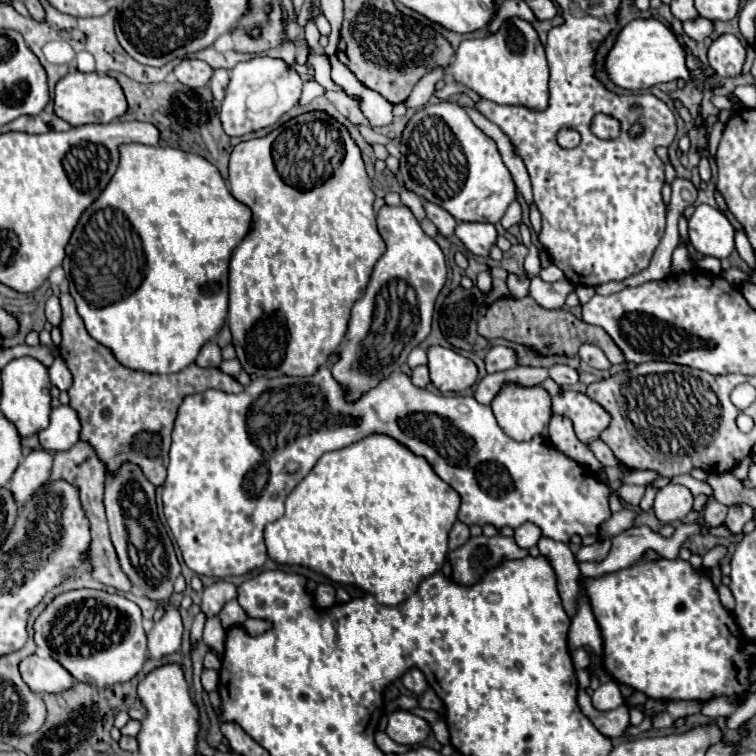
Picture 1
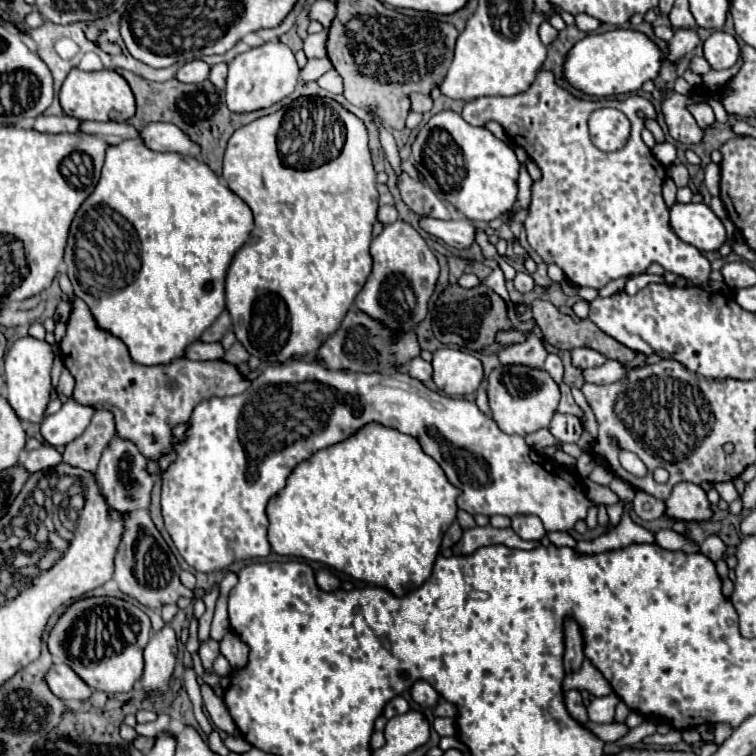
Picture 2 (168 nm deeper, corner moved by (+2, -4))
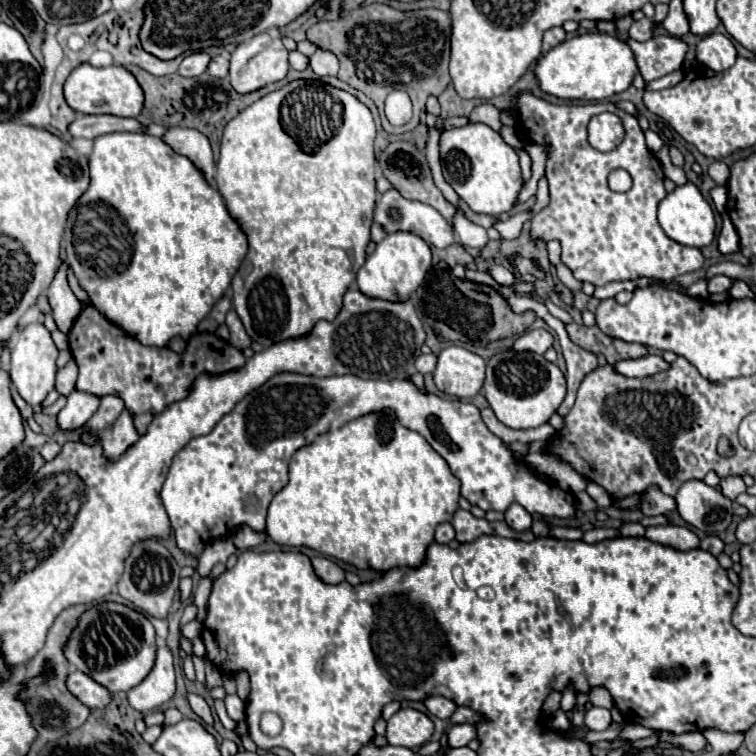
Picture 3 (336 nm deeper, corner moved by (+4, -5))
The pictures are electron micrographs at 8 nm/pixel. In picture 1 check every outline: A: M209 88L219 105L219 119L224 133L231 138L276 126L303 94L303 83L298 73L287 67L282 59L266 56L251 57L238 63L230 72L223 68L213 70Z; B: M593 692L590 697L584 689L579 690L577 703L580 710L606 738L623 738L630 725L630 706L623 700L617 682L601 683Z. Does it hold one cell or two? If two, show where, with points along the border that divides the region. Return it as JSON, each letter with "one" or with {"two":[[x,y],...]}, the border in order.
{"A":{"two":[[230,72],[224,97],[219,105]]},"B":{"two":[[591,697],[590,702],[597,709],[601,710],[613,709],[624,703]]}}

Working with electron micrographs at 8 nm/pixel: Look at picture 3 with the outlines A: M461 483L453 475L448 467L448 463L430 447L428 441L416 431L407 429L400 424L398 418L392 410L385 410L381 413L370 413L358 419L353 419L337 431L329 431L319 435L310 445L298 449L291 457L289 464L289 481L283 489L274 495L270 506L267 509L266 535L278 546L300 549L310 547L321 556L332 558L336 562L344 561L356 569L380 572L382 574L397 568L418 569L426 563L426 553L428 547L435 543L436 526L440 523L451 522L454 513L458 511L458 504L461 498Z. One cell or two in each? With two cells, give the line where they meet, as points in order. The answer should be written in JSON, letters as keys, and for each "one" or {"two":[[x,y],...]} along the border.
{"A":"one"}

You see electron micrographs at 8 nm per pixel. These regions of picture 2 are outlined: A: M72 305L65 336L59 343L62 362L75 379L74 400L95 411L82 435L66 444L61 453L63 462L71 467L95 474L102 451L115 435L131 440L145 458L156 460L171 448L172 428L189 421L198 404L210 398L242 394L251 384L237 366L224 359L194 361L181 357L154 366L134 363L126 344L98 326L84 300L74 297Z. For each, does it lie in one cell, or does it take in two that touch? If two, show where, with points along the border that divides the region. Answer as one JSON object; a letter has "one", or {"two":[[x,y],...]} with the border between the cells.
{"A":{"two":[[95,409],[105,408],[113,413],[114,431],[117,434]]}}

